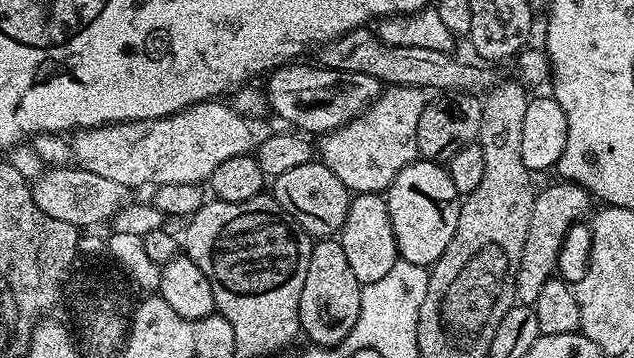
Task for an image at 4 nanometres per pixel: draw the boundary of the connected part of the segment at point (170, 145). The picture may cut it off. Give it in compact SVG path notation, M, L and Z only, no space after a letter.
M226 101L193 103L190 107L184 108L183 111L177 111L176 113L165 115L159 119L131 119L129 123L105 123L102 127L87 127L79 130L72 139L74 163L84 170L91 170L92 173L98 173L103 177L108 177L111 181L119 182L120 185L124 185L129 189L146 186L149 188L151 185L154 187L163 187L164 185L182 185L184 183L197 183L199 185L205 184L207 180L209 180L210 174L216 170L217 166L219 166L221 162L228 161L228 157L240 157L241 155L251 154L256 147L256 138L254 139L253 133L250 132L249 125L246 124L249 123L247 116L239 115L229 102L222 102Z

